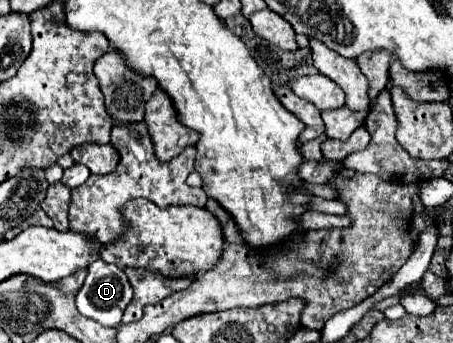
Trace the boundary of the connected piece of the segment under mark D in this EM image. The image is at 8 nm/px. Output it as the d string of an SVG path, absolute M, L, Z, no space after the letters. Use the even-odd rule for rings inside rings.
M98 259L88 267L88 277L76 297L76 307L82 315L102 323L104 327L118 327L130 299L132 299L132 287L128 283L126 273L116 265L108 265L102 259Z

